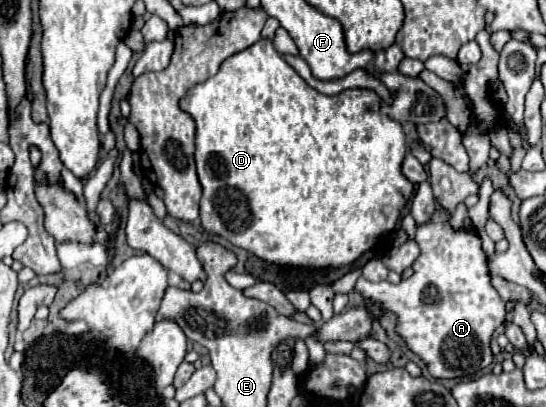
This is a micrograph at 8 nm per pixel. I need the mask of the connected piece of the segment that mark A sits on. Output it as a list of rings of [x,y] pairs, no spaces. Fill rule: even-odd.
[[[437,206],[433,220],[417,228],[415,242],[421,248],[421,256],[413,264],[415,274],[411,278],[401,280],[399,284],[389,284],[387,280],[369,282],[365,278],[359,278],[355,290],[359,290],[367,302],[381,304],[381,312],[377,312],[379,316],[387,310],[397,314],[397,332],[405,338],[407,346],[427,364],[433,378],[465,378],[493,362],[489,340],[495,328],[503,324],[507,310],[505,302],[489,282],[489,266],[487,256],[481,248],[481,238],[475,232],[453,230],[447,224],[447,218],[449,212]]]

